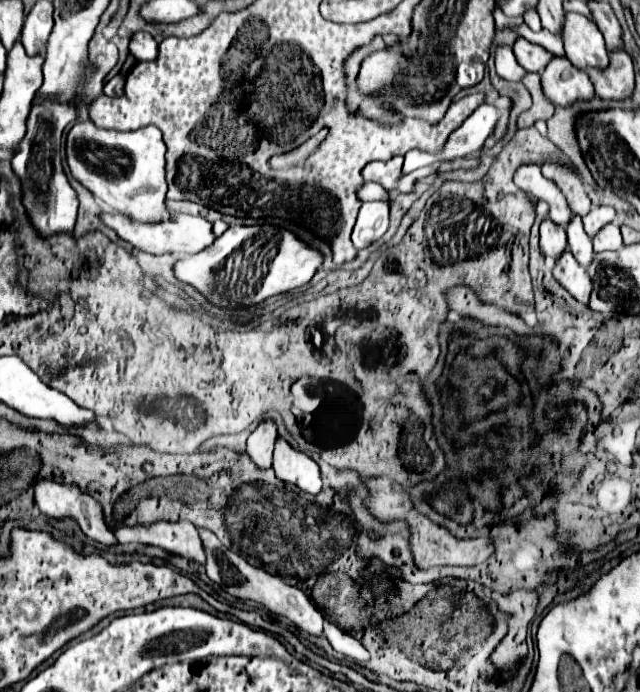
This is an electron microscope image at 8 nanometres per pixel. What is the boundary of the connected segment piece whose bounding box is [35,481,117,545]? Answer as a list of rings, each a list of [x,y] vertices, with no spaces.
[[[39,481],[35,485],[35,505],[39,507],[39,511],[47,517],[53,517],[57,521],[63,521],[63,519],[73,519],[79,529],[89,537],[89,539],[95,539],[97,543],[103,543],[103,545],[117,545],[117,539],[115,535],[107,529],[105,525],[105,519],[103,519],[103,511],[99,507],[97,501],[93,501],[91,495],[81,495],[81,491],[77,491],[77,487],[69,485],[65,487],[63,483],[53,483],[53,481]]]

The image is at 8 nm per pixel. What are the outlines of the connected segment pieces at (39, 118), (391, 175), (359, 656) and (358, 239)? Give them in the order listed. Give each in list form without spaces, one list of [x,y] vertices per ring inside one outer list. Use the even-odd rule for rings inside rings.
[[[33,103],[31,115],[27,119],[27,135],[17,149],[17,155],[11,159],[11,167],[21,181],[21,203],[27,211],[27,217],[37,231],[39,237],[47,239],[53,235],[73,235],[77,221],[77,195],[71,189],[67,175],[61,165],[61,135],[67,123],[77,117],[77,109],[73,103],[45,103],[45,107],[37,107]]]
[[[393,157],[389,161],[381,163],[369,163],[363,171],[365,181],[375,181],[383,185],[387,191],[399,191],[399,193],[413,193],[415,183],[427,175],[437,175],[439,165],[429,165],[423,169],[417,169],[415,175],[405,175],[401,177],[401,159]]]
[[[325,621],[325,637],[329,639],[329,643],[333,645],[333,649],[337,653],[343,653],[343,655],[351,657],[359,665],[363,665],[371,659],[371,653],[357,639],[353,639],[349,633],[341,631],[337,625],[333,625],[329,621]]]
[[[374,201],[363,203],[351,241],[357,249],[365,249],[379,241],[389,229],[390,202]]]

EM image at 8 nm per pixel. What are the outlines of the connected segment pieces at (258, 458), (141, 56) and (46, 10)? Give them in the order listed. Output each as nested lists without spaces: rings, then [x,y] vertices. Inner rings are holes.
[[[273,421],[261,423],[247,439],[247,455],[259,469],[271,469],[273,449],[277,441],[277,429]]]
[[[139,31],[131,37],[129,51],[137,61],[151,61],[157,57],[157,41],[149,33]]]
[[[39,1],[25,19],[21,43],[27,51],[27,55],[45,55],[49,31],[53,27],[53,3]]]

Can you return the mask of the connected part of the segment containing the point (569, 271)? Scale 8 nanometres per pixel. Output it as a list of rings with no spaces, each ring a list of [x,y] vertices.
[[[565,251],[565,255],[561,255],[561,259],[557,259],[555,263],[555,271],[553,277],[583,305],[589,305],[589,297],[593,291],[593,283],[587,275],[587,271],[573,259],[573,255],[569,255],[569,251]]]

